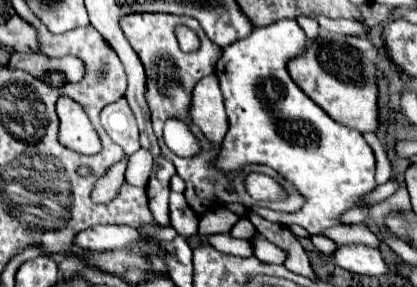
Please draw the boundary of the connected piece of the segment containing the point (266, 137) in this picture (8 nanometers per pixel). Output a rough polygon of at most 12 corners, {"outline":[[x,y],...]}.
{"outline":[[295,20],[221,50],[229,132],[211,164],[265,164],[297,188],[309,234],[377,184],[361,132],[287,74]]}

